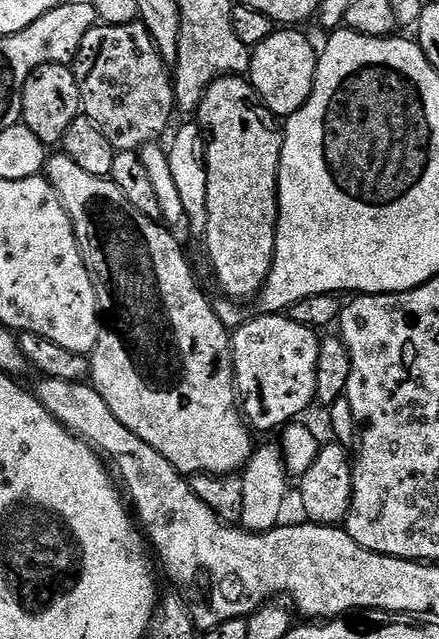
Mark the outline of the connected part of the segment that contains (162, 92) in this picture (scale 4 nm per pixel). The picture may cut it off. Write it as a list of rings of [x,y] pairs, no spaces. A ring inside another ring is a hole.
[[[141,20],[119,26],[99,24],[91,28],[80,44],[72,69],[80,88],[82,114],[90,118],[92,124],[104,132],[104,136],[108,136],[108,144],[112,144],[115,152],[141,151],[143,146],[157,143],[158,137],[169,128],[170,117],[176,114],[172,70],[160,56],[148,28]]]

